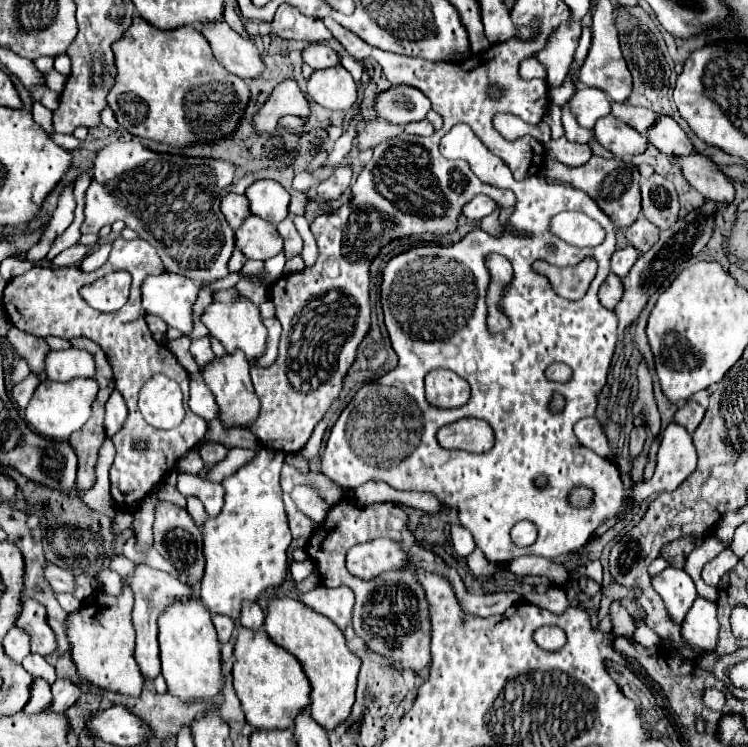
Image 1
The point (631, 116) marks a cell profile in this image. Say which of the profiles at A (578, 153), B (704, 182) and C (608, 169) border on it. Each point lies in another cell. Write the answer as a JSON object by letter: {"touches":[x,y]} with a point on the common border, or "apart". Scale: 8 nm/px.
{"A":"apart","B":"apart","C":"apart"}

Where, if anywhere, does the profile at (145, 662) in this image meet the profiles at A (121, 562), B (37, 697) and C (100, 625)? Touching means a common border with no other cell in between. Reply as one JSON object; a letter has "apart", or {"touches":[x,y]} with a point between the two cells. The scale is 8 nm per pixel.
{"A":{"touches":[129,575]},"B":"apart","C":{"touches":[134,633]}}

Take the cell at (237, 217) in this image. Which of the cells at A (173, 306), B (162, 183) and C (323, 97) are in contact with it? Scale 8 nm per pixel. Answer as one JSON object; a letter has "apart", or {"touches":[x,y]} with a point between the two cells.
{"A":"apart","B":{"touches":[223,213]},"C":"apart"}

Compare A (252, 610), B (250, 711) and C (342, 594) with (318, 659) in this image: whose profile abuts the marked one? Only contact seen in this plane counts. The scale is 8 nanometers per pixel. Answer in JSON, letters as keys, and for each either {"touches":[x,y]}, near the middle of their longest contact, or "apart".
{"A":{"touches":[264,620]},"B":{"touches":[294,659]},"C":{"touches":[320,614]}}

